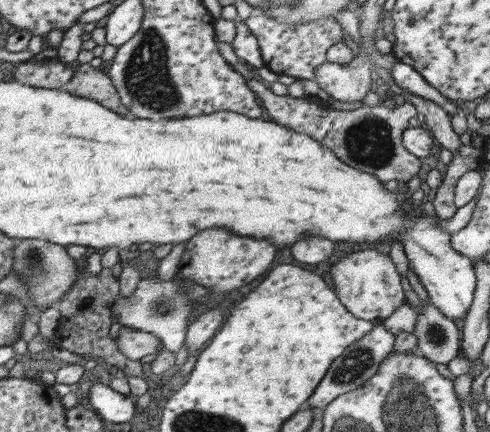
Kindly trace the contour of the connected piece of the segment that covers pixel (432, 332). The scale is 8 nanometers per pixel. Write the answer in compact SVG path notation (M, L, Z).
M420 300L420 308L415 308L415 312L416 323L411 332L417 339L414 352L433 364L447 364L459 352L457 326L430 302Z

